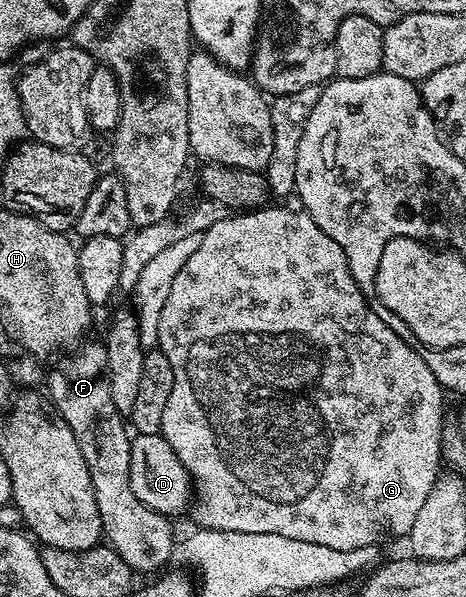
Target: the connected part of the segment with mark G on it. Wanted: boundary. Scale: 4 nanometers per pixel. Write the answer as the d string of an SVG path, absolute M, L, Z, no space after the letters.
M266 206L256 210L245 210L240 214L230 214L227 218L223 218L223 222L215 222L211 230L203 233L199 250L195 250L195 254L187 258L183 270L175 274L175 282L171 285L167 302L163 305L163 314L159 314L159 338L157 339L159 350L167 354L167 362L171 362L171 370L175 374L175 386L171 386L171 398L167 398L167 406L163 410L163 426L159 435L171 446L171 450L175 450L179 462L183 462L192 479L195 489L195 503L191 508L194 525L239 534L283 534L283 538L295 538L295 542L315 542L315 546L331 546L331 550L359 550L363 546L372 544L384 545L384 540L393 540L396 536L408 537L411 526L415 526L415 518L419 510L423 510L423 502L427 502L427 494L431 494L443 468L441 432L446 428L447 420L445 420L445 408L441 405L441 396L443 397L441 383L437 381L435 374L431 374L431 366L423 362L420 351L416 347L413 349L414 345L410 341L395 334L395 330L391 330L391 326L387 326L387 322L379 318L375 308L359 290L339 242L331 242L331 238L327 238L327 234L323 234L323 230L319 230L319 226L315 226L315 222L303 210L298 210L296 207L295 209L273 207Z

